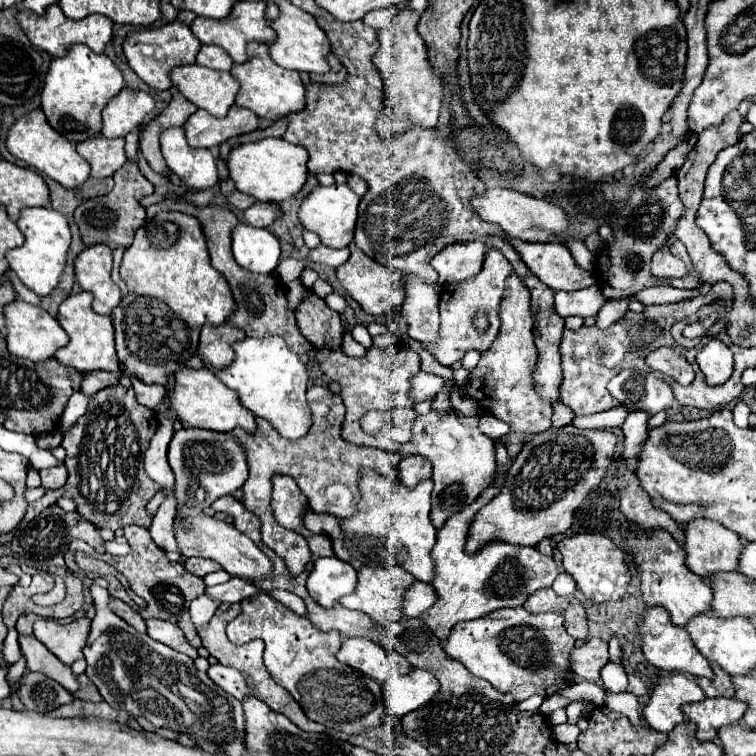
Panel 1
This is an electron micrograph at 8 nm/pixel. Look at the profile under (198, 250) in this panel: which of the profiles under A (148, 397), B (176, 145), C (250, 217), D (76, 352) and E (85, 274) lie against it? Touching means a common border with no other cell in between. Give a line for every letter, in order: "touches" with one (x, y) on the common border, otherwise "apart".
A: touches (147, 383)
B: apart
C: apart
D: touches (114, 338)
E: touches (116, 306)

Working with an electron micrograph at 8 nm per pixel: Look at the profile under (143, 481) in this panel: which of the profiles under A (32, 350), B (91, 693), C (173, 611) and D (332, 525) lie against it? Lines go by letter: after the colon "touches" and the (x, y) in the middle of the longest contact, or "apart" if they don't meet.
A: apart
B: apart
C: touches (136, 525)
D: apart

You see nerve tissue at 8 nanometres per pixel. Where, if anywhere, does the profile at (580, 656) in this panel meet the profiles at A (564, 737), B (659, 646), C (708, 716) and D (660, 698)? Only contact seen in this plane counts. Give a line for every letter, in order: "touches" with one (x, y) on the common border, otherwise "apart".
A: apart
B: apart
C: apart
D: apart

